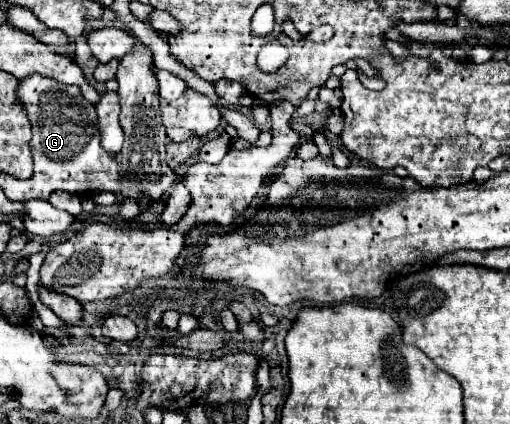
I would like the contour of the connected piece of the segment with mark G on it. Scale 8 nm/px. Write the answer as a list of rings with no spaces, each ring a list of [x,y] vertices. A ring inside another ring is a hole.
[[[30,74],[18,82],[16,98],[24,106],[30,126],[34,130],[34,138],[30,140],[30,148],[34,152],[34,174],[28,180],[32,184],[32,198],[48,200],[54,190],[66,190],[78,196],[108,190],[124,196],[124,182],[118,168],[118,160],[102,148],[96,110],[82,96],[78,86],[60,84],[52,78]]]

